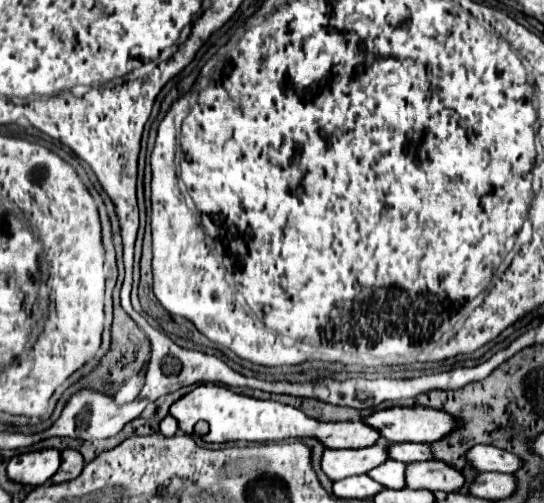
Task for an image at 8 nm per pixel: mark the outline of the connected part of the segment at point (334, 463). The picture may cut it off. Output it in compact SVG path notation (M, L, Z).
M380 438L378 444L370 448L356 448L356 450L324 450L322 456L322 470L330 480L342 480L356 474L366 474L372 468L390 460L390 446L392 442Z

